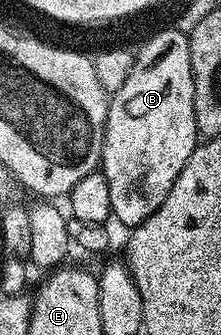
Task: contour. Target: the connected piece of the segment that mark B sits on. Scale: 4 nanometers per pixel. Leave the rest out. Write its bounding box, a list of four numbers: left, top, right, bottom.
[100,27,200,227]

